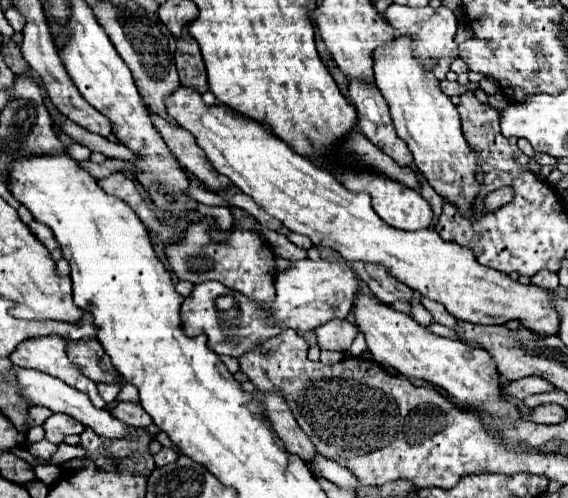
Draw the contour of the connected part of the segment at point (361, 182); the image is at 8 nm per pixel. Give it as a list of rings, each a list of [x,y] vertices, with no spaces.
[[[332,170],[330,174],[334,174],[334,178],[352,192],[368,192],[372,196],[372,208],[376,210],[376,214],[394,228],[420,230],[420,228],[428,228],[432,224],[432,208],[420,196],[418,190],[400,186],[400,182],[394,182],[392,178],[378,178],[378,174],[354,174],[352,170],[342,170],[342,174]]]

